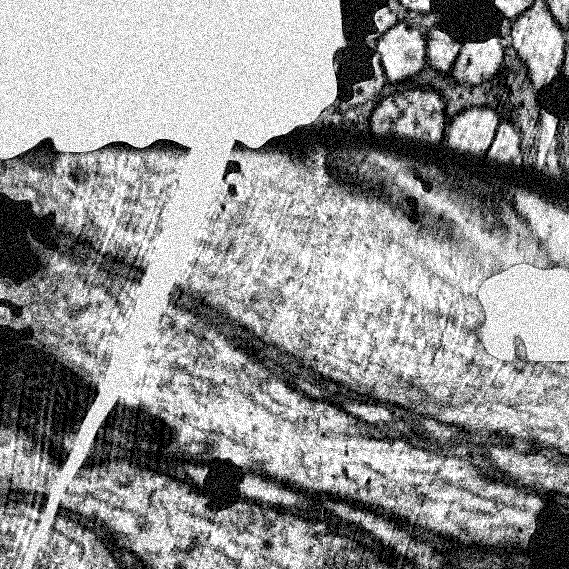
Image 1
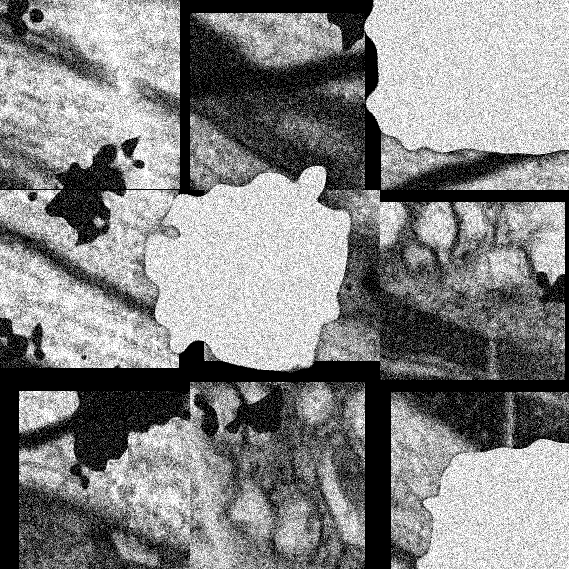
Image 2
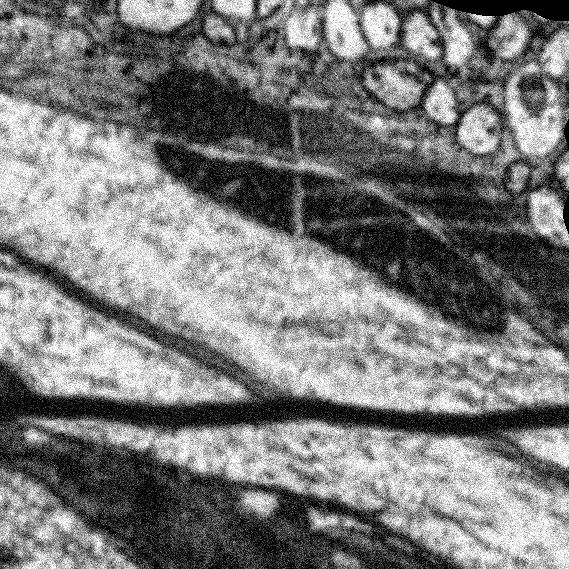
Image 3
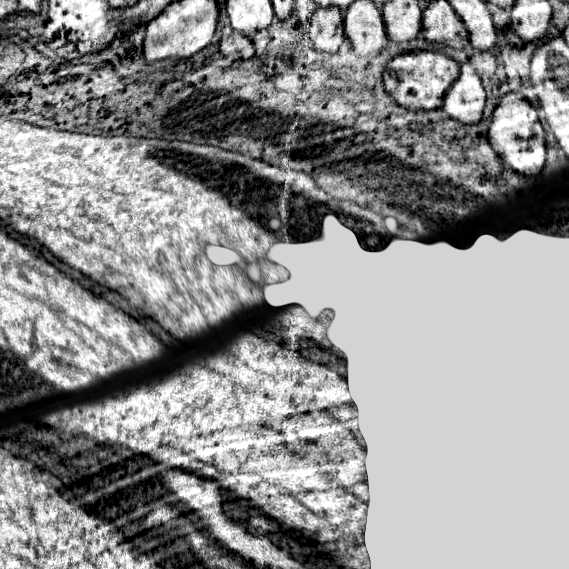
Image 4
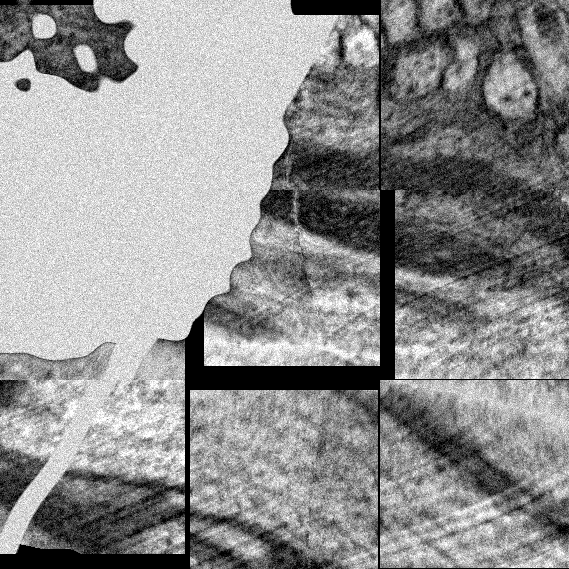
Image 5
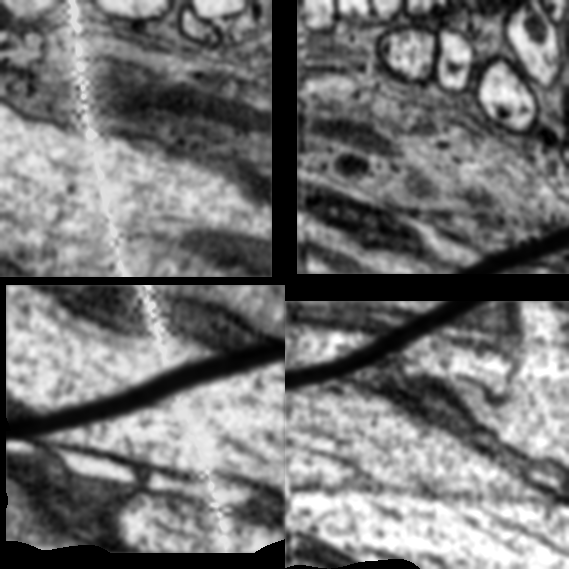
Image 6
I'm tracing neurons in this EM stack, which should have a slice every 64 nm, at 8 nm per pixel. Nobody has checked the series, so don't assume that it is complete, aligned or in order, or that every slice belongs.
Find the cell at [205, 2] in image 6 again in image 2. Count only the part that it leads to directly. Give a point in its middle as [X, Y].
[437, 226]

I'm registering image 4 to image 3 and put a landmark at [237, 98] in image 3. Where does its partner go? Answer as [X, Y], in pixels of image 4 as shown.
[245, 108]

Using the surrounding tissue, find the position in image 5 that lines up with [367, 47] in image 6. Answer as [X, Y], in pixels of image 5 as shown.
[368, 80]

